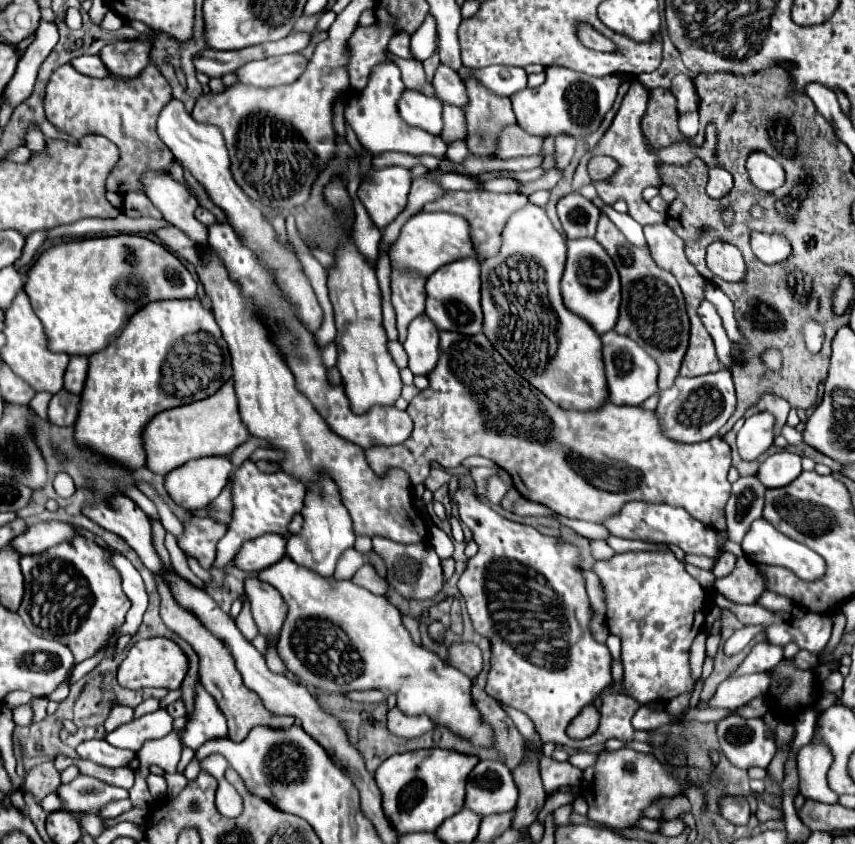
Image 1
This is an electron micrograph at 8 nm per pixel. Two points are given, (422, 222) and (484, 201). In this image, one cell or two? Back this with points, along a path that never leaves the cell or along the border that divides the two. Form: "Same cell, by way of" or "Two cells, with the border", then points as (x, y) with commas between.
Two cells, with the border (423, 211), (447, 212), (464, 218), (469, 226), (475, 257)

